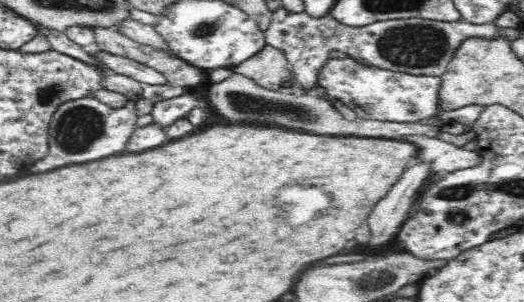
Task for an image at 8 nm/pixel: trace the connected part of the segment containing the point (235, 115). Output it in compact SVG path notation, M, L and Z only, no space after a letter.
M236 69L227 80L217 82L217 84L208 84L207 98L209 98L211 106L217 110L217 114L225 116L227 120L281 126L281 128L289 128L289 130L305 130L305 132L325 134L325 136L361 136L361 138L408 140L413 135L435 137L440 132L440 128L417 122L365 120L359 117L352 121L347 120L334 107L334 101L329 97L313 93L297 96L297 94L285 94L283 91L273 92L273 90L258 86L253 80L238 74Z

